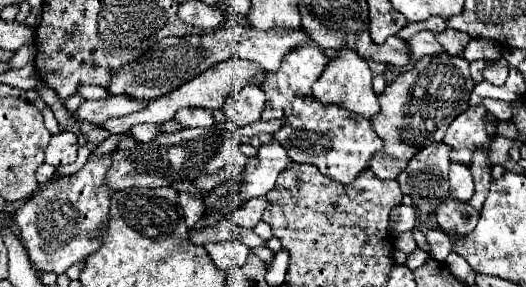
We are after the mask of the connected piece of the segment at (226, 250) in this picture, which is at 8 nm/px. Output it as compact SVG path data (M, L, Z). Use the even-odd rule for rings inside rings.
M242 241L208 243L208 245L204 245L204 249L208 251L214 265L222 271L230 271L230 269L236 269L238 265L244 265L246 257L250 253L250 249L246 245L242 245Z

